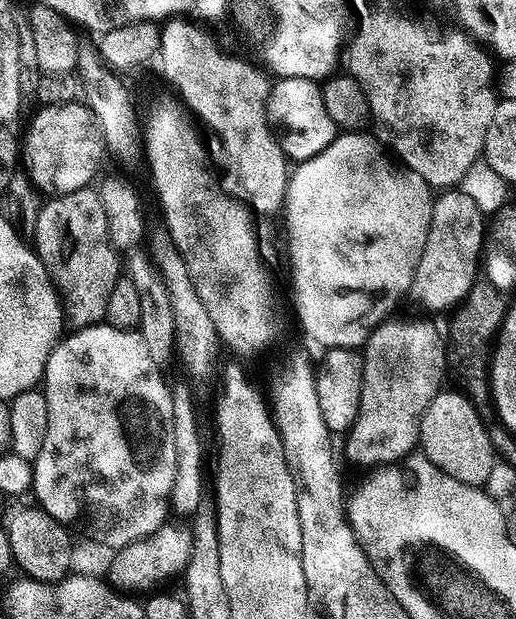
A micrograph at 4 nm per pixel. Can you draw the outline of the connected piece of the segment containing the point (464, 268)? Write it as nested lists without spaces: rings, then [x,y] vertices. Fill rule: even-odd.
[[[447,188],[443,194],[431,203],[431,219],[429,220],[429,232],[425,240],[425,248],[421,252],[421,260],[415,269],[415,281],[413,294],[419,297],[419,302],[427,310],[447,310],[459,305],[471,287],[477,281],[475,269],[479,266],[479,253],[485,250],[485,215],[477,208],[477,204],[459,188]]]

